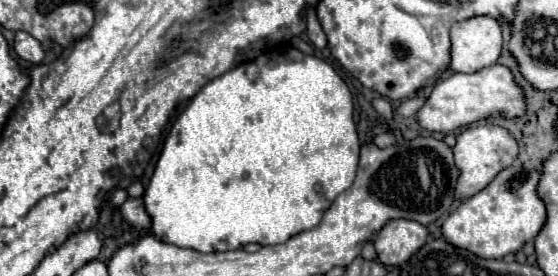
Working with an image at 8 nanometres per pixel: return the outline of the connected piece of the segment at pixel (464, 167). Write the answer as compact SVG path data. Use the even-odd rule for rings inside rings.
M478 126L474 130L466 128L464 132L460 132L456 136L456 146L454 146L454 160L460 170L460 176L454 186L454 198L466 200L466 198L474 196L476 192L480 192L482 188L486 188L486 184L490 184L490 180L502 168L510 166L516 156L518 156L516 140L508 134L508 130L504 130L500 126Z

